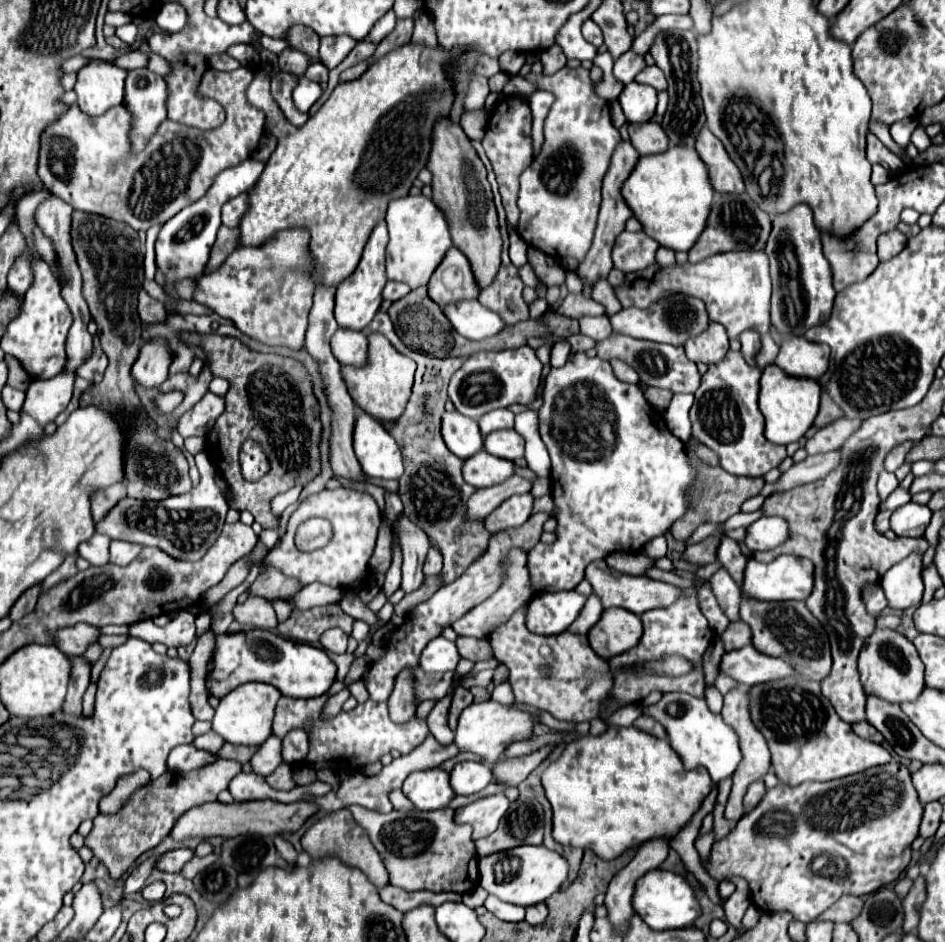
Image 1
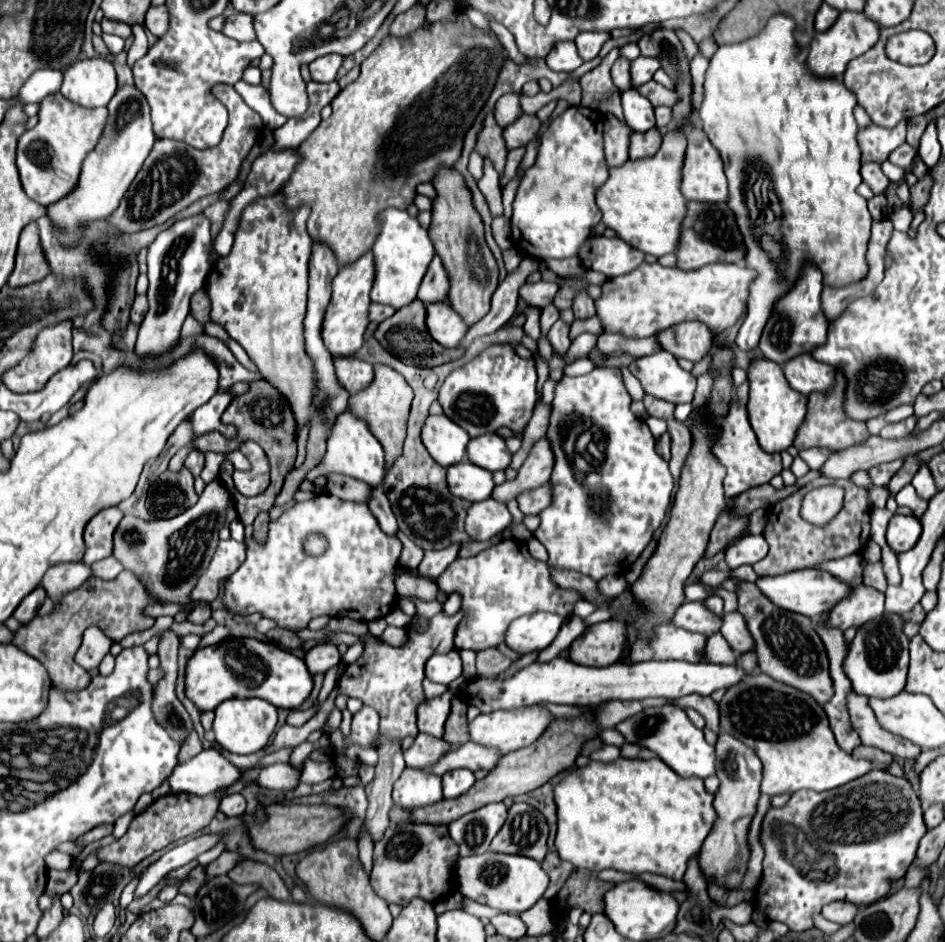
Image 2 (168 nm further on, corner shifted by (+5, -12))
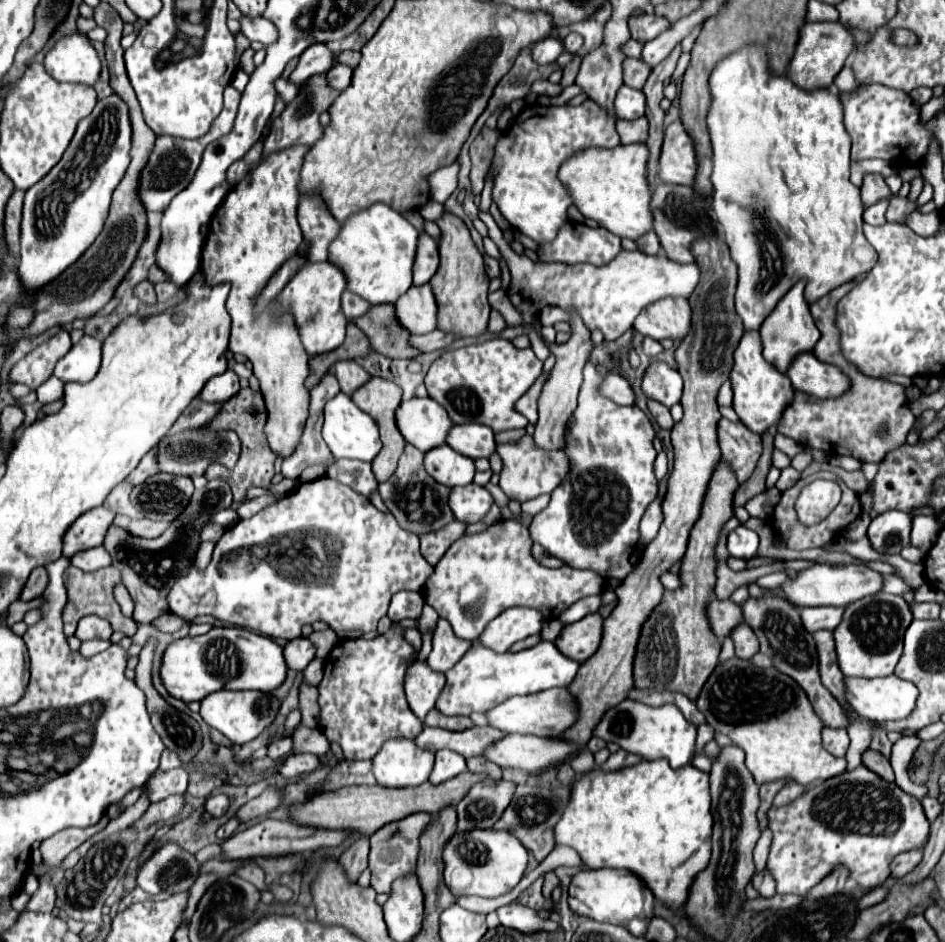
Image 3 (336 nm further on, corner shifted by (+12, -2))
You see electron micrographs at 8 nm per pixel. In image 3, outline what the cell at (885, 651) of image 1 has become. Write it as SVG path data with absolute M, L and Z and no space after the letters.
M879 591L875 595L849 603L849 607L845 607L841 625L837 625L837 629L833 631L839 667L843 675L849 675L849 677L891 675L901 657L903 635L911 621L913 621L913 615L907 601L903 597L889 595L885 591Z

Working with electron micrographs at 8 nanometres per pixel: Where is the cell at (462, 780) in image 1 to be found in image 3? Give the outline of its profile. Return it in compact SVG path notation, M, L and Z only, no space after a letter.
M441 749L435 753L435 767L431 771L431 777L429 781L433 785L437 783L443 783L459 773L467 771L467 765L465 765L465 757L461 757L459 753L455 751L449 751L449 749Z

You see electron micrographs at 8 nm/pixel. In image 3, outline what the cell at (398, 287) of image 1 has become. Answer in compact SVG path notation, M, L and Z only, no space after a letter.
M345 291L345 293L341 295L341 309L343 309L343 313L345 313L347 319L355 319L355 317L367 313L369 307L371 307L371 305L369 305L367 301L363 301L361 297L357 297L357 295L351 293L351 291Z

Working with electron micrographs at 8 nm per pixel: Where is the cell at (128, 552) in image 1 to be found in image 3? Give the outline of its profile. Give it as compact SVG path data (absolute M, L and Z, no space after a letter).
M93 547L89 551L81 551L71 557L71 565L83 569L83 571L97 571L101 567L111 565L111 557L103 547Z

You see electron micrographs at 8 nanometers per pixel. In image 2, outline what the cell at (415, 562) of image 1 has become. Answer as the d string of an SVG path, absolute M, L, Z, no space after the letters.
M374 487L372 489L372 499L368 503L370 511L374 513L376 521L380 523L380 529L386 533L386 535L396 535L398 533L398 525L396 525L396 517L390 509L390 503L388 503L388 497L384 495L384 487Z

